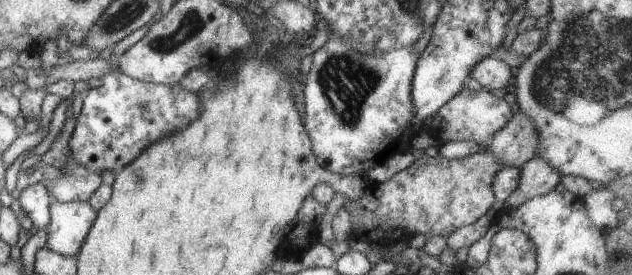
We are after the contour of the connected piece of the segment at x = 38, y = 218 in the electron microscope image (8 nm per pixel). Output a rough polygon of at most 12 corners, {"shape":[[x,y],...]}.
{"shape":[[45,183],[16,194],[23,213],[38,229],[51,220],[54,199]]}

